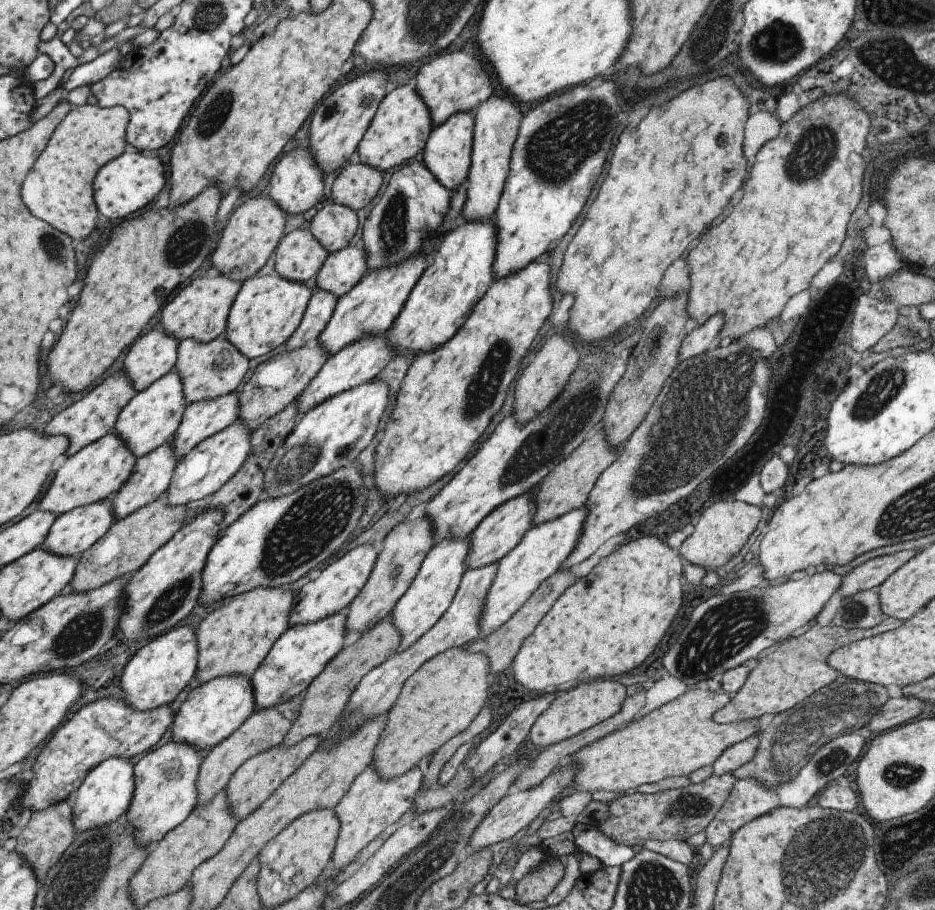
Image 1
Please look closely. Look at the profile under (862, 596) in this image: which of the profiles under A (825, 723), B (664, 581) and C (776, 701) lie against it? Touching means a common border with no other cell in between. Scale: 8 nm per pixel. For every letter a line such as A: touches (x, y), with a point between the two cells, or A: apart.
A: apart
B: apart
C: touches (856, 628)

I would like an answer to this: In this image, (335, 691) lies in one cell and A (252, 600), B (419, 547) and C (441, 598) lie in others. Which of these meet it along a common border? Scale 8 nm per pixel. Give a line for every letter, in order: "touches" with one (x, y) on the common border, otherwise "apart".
A: apart
B: touches (375, 624)
C: touches (395, 630)

